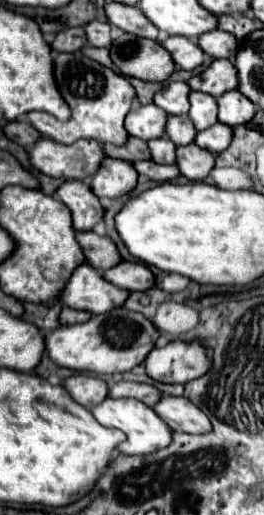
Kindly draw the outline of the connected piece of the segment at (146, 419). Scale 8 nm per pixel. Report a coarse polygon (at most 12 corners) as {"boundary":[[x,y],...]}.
{"boundary":[[106,398],[90,408],[126,440],[118,452],[150,454],[172,430],[140,400]]}

